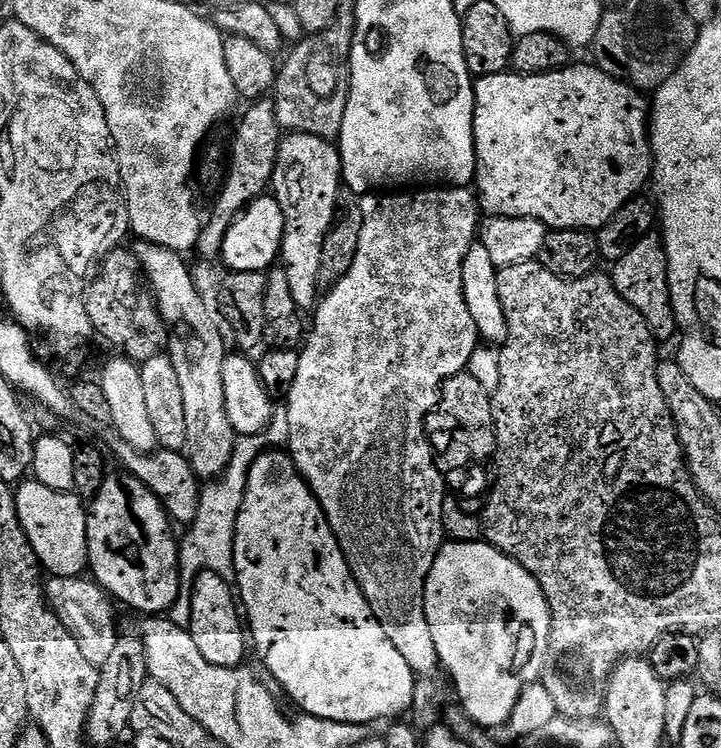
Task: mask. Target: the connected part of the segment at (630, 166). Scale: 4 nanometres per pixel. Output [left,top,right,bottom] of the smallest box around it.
[474,64,654,230]

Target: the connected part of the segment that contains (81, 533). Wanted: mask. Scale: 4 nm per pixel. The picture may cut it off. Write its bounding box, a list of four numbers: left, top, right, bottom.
[15,478,89,577]

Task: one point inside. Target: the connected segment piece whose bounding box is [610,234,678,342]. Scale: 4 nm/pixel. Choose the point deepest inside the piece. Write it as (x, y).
(641, 276)

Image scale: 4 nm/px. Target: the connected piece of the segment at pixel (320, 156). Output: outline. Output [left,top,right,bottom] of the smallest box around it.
[271,132,342,310]

